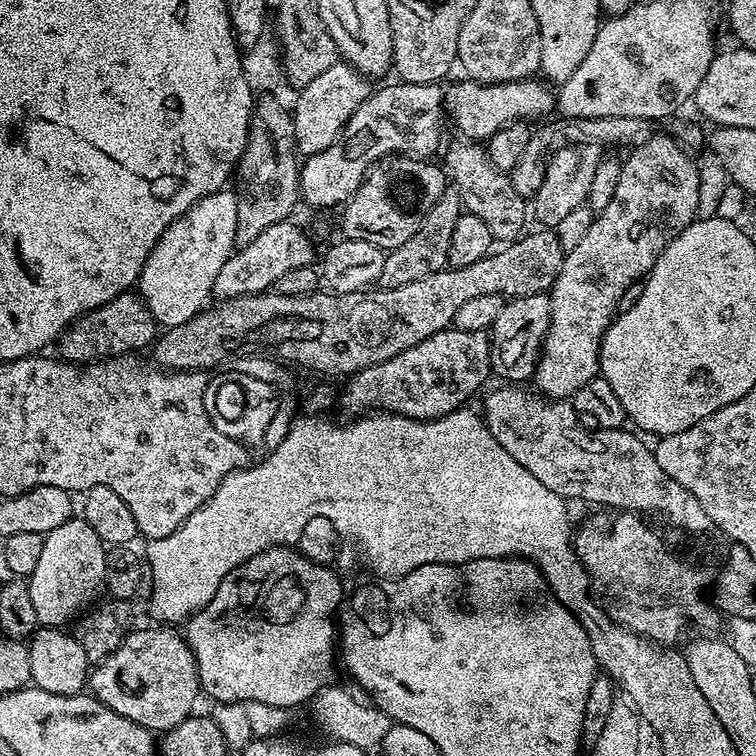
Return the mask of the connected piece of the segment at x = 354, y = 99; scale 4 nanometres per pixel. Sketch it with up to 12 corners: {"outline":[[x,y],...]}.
{"outline":[[337,62],[299,89],[291,109],[307,158],[340,139],[374,91]]}

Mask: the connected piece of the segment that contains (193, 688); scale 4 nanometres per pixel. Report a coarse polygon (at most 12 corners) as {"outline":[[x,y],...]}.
{"outline":[[172,626],[129,631],[90,692],[153,734],[193,715],[200,675]]}

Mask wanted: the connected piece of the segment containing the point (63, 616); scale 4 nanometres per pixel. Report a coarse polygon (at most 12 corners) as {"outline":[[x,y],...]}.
{"outline":[[83,518],[47,533],[28,580],[58,628],[105,587],[106,545]]}

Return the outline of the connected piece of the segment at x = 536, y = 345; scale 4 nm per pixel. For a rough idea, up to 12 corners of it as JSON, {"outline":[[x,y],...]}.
{"outline":[[545,293],[505,303],[490,329],[492,370],[528,382],[552,321]]}

